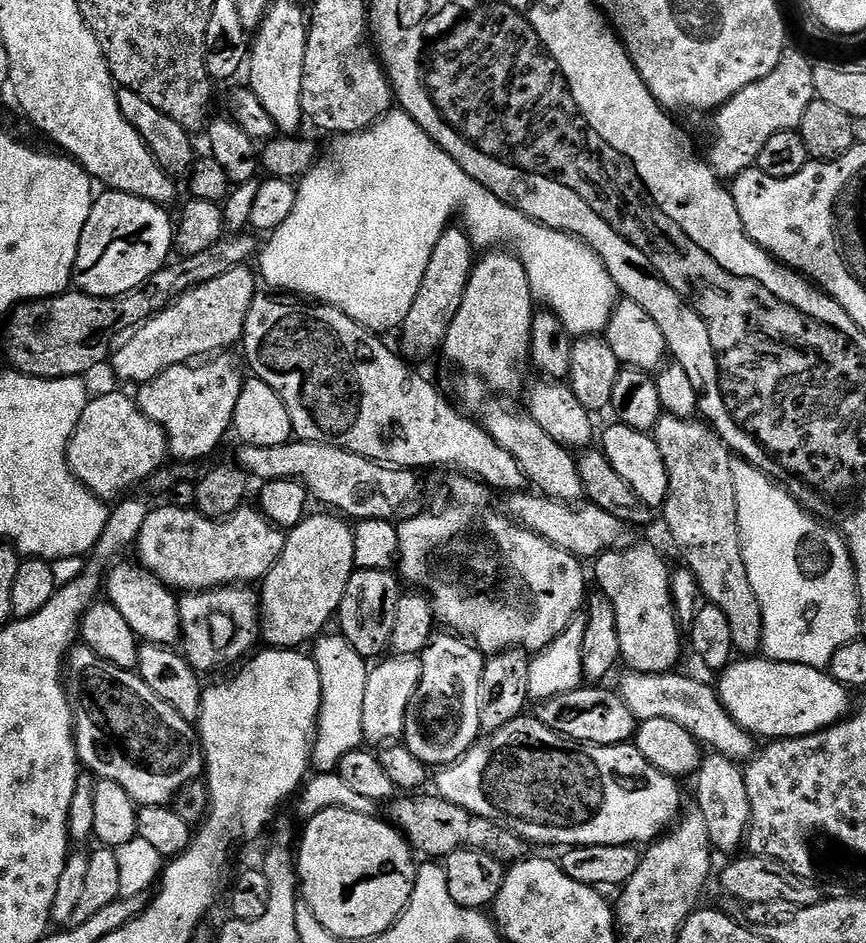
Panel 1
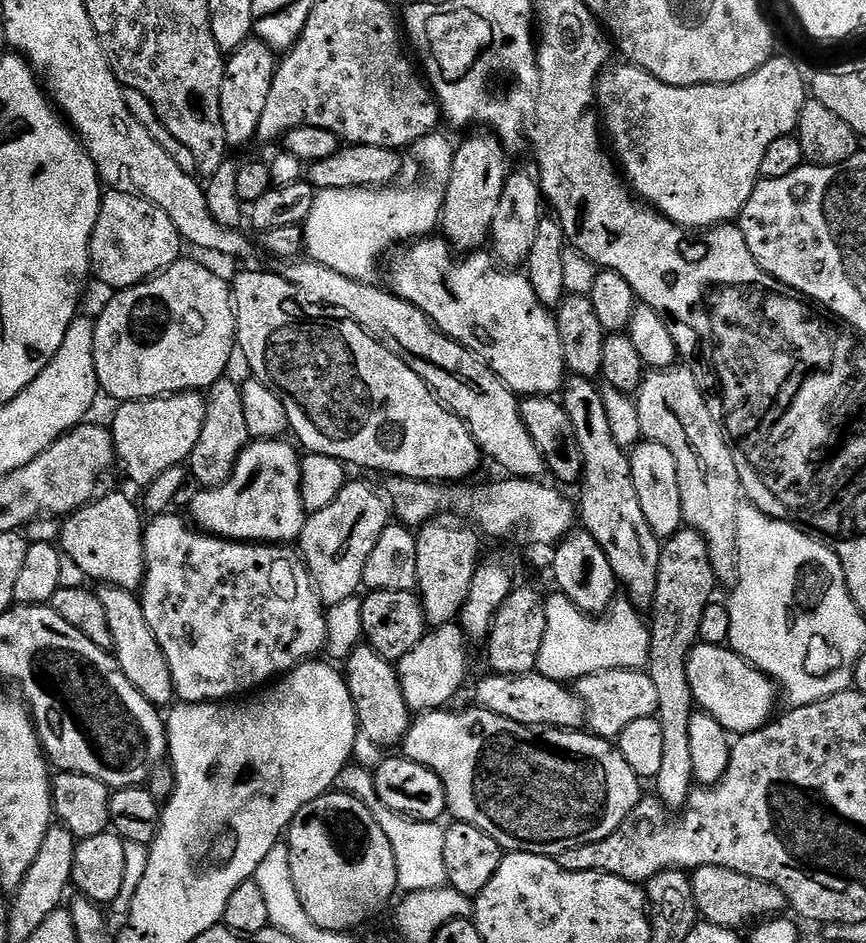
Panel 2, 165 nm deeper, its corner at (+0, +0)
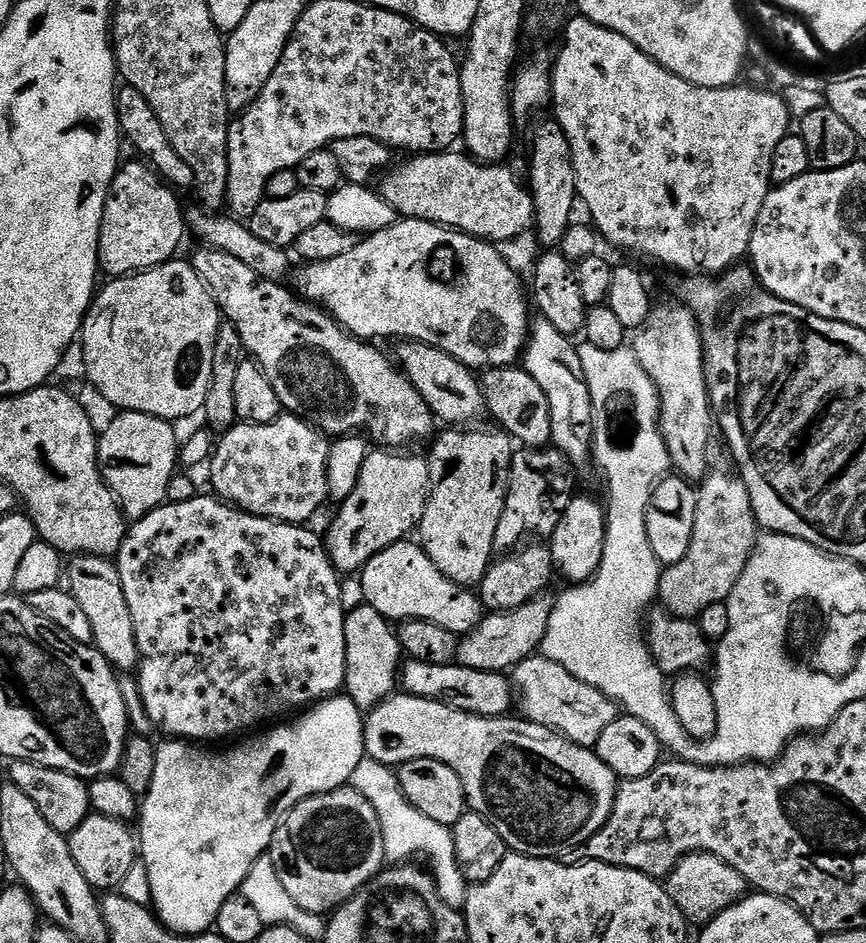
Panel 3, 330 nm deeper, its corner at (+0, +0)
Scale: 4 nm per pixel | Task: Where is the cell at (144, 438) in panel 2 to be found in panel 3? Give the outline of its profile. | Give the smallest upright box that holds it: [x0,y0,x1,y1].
[99,411,181,521]

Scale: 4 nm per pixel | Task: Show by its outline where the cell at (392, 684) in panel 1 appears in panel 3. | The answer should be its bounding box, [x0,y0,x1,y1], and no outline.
[455,595,554,672]

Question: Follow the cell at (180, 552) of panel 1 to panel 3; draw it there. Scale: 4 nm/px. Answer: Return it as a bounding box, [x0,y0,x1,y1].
[210,414,330,526]

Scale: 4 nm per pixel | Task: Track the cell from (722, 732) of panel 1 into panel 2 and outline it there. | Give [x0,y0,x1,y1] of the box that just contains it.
[574,668,658,741]

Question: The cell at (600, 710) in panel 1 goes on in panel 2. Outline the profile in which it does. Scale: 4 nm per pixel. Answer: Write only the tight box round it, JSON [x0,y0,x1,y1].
[475,671,586,730]

